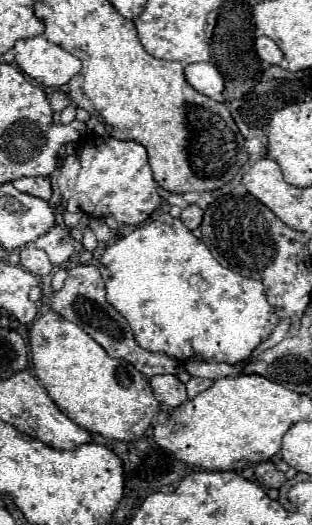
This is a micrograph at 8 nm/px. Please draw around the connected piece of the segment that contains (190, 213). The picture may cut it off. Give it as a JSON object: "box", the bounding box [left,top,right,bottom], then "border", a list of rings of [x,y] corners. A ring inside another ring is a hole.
{"box":[181,205,203,229],"border":[[[187,205],[183,211],[181,211],[181,223],[185,223],[187,229],[195,229],[201,225],[201,217],[203,217],[203,211],[199,205]]]}

